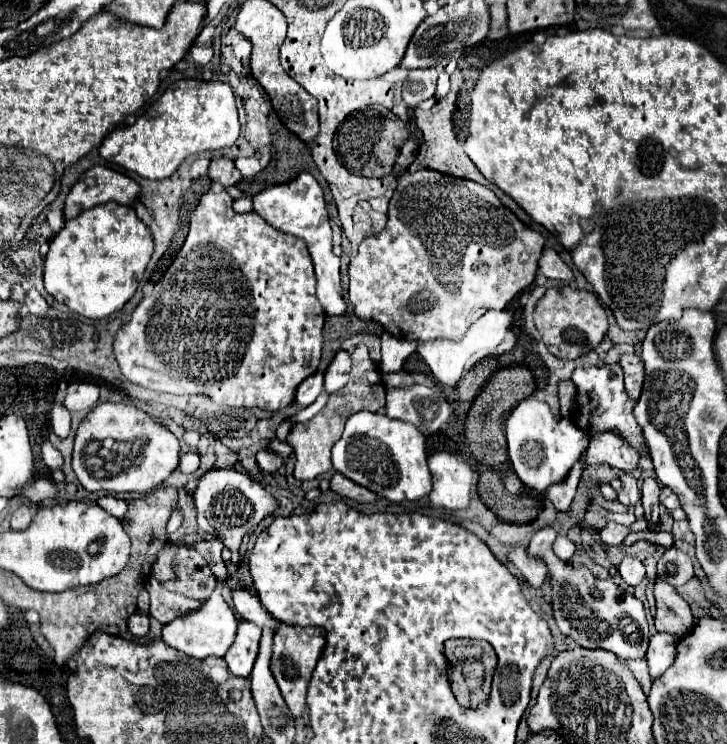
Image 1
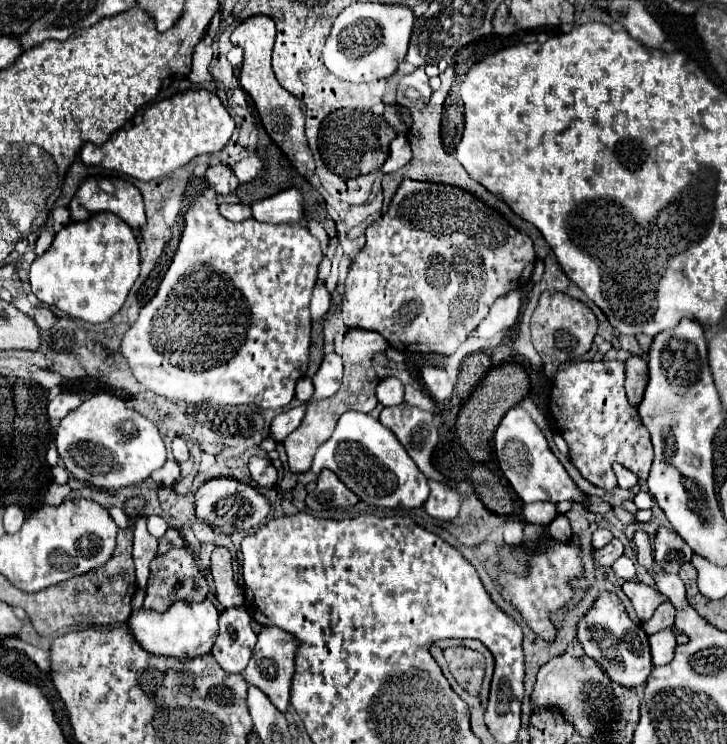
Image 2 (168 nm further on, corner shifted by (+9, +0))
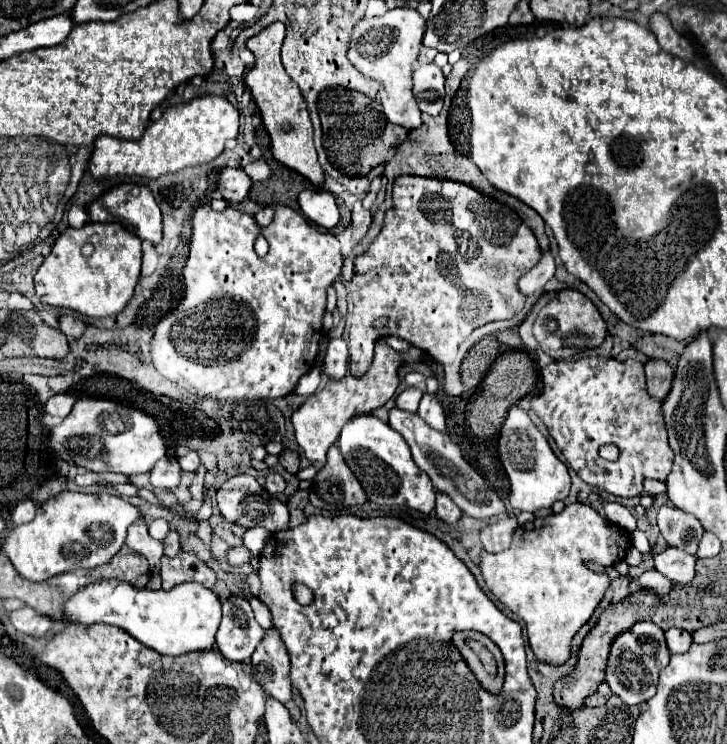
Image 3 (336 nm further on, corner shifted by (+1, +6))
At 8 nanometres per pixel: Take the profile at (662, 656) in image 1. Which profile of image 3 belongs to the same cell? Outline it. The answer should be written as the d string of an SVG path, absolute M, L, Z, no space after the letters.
M669 628L665 632L665 640L667 640L667 646L669 646L669 652L671 654L683 654L689 650L691 646L691 634L687 630L679 630L679 628Z

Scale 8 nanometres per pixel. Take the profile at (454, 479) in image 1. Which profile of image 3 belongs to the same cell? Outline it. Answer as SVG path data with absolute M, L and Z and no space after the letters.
M437 492L437 506L435 506L435 514L437 514L443 522L453 524L453 522L457 522L457 520L459 520L461 510L459 510L459 506L457 506L457 504L447 496L447 494Z

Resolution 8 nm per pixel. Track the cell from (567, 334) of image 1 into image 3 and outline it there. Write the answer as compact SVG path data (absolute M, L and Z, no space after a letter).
M567 288L567 290L561 290L549 304L541 308L535 320L533 334L547 356L551 356L553 360L563 360L587 348L597 348L607 336L607 326L599 310L595 308L595 304L585 294L581 294L579 290Z

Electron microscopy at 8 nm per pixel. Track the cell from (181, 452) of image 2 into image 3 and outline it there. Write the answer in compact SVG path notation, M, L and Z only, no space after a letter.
M189 450L187 456L179 458L179 464L181 464L183 470L197 470L197 466L199 466L199 456L197 456L197 452L195 452L195 450Z

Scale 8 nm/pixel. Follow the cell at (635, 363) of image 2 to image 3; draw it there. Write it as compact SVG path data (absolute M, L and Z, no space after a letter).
M651 358L645 364L645 378L647 378L647 394L663 400L667 396L667 390L671 388L671 374L673 368L665 360Z

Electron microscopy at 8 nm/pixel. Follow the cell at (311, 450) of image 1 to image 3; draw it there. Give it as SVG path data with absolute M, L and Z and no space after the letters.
M377 342L375 346L375 356L373 362L369 366L369 370L363 376L353 376L348 371L343 377L343 382L331 382L317 392L315 396L309 396L305 400L305 404L293 412L291 422L295 428L295 440L301 446L305 458L309 462L317 462L317 464L325 464L325 454L329 450L329 446L333 446L339 438L339 432L343 428L343 424L355 416L355 414L369 414L375 408L383 406L397 390L399 378L397 378L397 368L407 362L407 364L417 364L421 362L423 352L415 346L411 346L411 350L407 354L397 354L393 348L389 348L385 342Z

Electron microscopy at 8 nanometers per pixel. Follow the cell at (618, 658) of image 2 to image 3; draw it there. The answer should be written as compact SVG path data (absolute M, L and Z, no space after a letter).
M637 622L633 628L617 634L609 650L607 662L607 684L611 686L613 694L623 698L627 704L641 704L647 702L657 688L659 672L669 664L669 650L663 638L663 630L655 624Z

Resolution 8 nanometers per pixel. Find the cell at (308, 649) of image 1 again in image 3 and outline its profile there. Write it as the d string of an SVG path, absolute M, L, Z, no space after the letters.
M269 628L257 650L251 656L253 676L263 686L267 696L279 702L291 700L291 678L289 678L289 652L281 640L279 630Z

